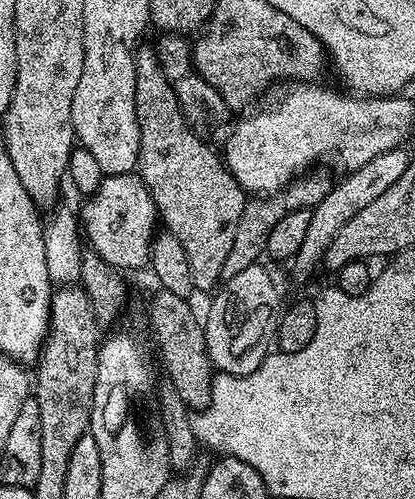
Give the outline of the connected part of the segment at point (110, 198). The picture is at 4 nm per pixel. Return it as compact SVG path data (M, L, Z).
M136 172L107 175L99 183L97 190L88 194L84 201L79 229L88 248L118 271L144 270L149 263L153 238L159 229L159 218L155 203L151 199L151 191L140 175Z

